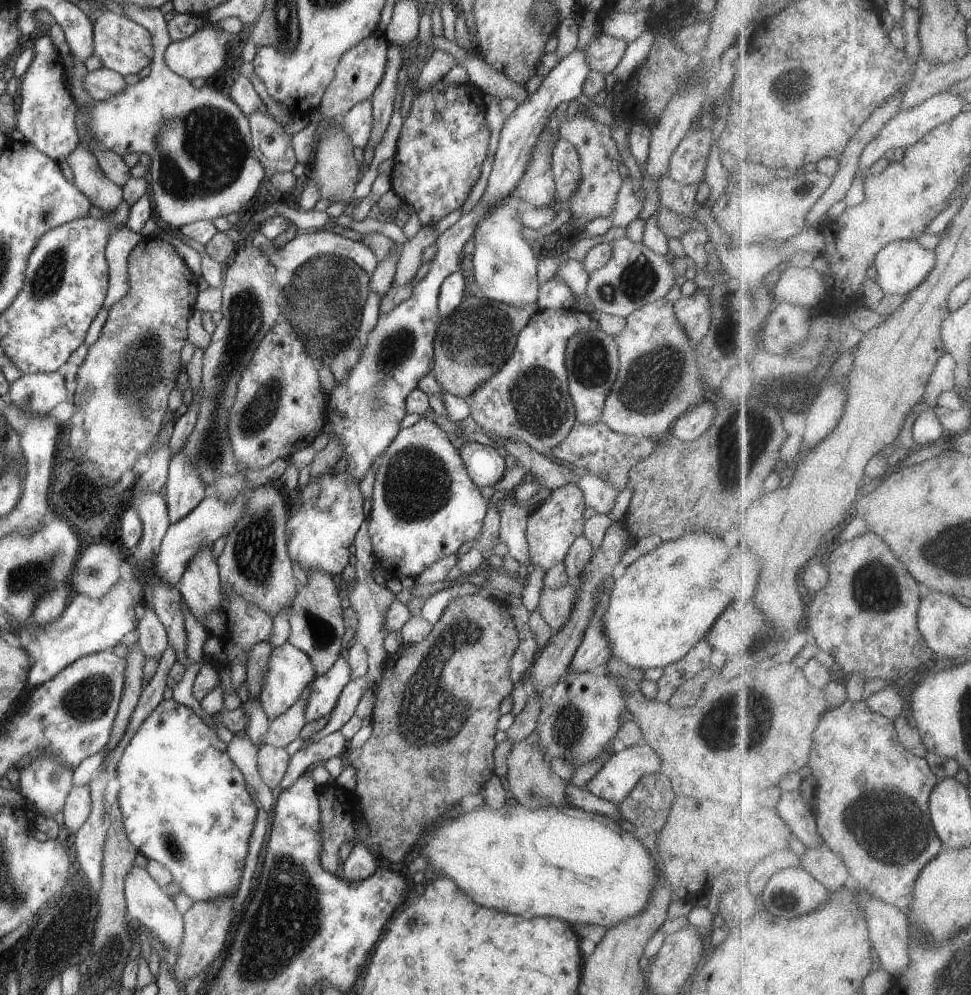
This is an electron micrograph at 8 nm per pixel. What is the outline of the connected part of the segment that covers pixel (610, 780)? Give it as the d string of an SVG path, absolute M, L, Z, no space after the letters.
M647 744L634 745L621 751L616 751L602 765L602 768L587 782L586 790L598 798L613 802L618 805L624 800L628 793L635 787L635 784L649 774L656 774L660 771L661 760Z

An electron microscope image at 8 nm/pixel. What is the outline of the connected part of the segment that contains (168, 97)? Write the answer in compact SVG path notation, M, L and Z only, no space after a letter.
M138 5L120 6L130 20L150 31L154 51L151 71L143 80L128 83L120 94L103 101L92 100L89 107L77 109L75 123L79 144L88 148L94 140L122 158L129 152L148 154L152 162L145 179L147 186L150 186L150 198L158 216L172 230L181 229L196 221L212 221L232 212L238 213L240 208L244 208L254 198L266 177L270 178L254 150L249 118L226 92L212 88L212 81L206 82L201 88L195 88L186 77L181 77L168 68L164 53L172 39L160 9L145 9Z

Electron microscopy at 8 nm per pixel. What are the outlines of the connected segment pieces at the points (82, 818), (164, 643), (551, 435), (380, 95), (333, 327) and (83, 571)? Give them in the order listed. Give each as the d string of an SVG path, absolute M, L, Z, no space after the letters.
M89 785L85 787L74 787L66 797L62 816L64 826L75 833L91 815L92 799Z
M145 601L139 609L138 646L147 659L159 658L163 655L166 648L169 647L168 635L162 621L154 612L152 605Z
M577 308L542 309L530 317L528 324L519 332L515 348L510 351L506 362L500 365L494 374L466 399L469 400L470 416L487 433L496 448L502 446L501 441L508 439L527 444L543 455L549 455L552 448L558 446L576 426L576 409L569 393L569 370L566 368L566 347L571 337L580 331L593 331L599 324L592 315Z
M389 43L387 67L378 84L371 101L373 104L373 129L369 145L376 146L377 142L384 136L388 128L392 113L394 112L394 100L396 100L397 82L402 70L404 56L403 47L396 43Z
M320 255L293 270L290 282L283 288L286 302L281 314L294 327L318 368L354 338L370 294L369 280L370 275L356 261L343 256Z
M104 543L88 546L75 560L73 594L102 598L120 581L120 564L126 557L122 548Z

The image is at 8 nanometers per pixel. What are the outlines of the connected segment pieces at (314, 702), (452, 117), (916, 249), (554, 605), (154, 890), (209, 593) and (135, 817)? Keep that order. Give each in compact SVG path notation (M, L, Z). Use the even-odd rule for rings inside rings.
M343 657L326 671L326 674L312 680L313 690L307 700L305 717L308 721L315 721L328 717L334 710L342 689L351 681L351 668Z
M443 78L426 90L413 91L410 114L403 120L389 177L392 190L418 214L426 227L435 227L450 212L462 208L480 178L482 162L489 156L491 135L483 97L484 94L472 84L448 86Z
M919 239L894 241L879 252L877 280L887 295L910 296L935 271L938 259L937 249L926 248Z
M577 583L566 584L559 589L543 588L537 609L542 613L553 634L571 619L578 593Z
M135 864L125 878L126 910L131 918L137 919L149 932L158 936L168 950L178 954L183 939L183 916L176 909L173 897L160 888L161 886L150 876L146 865Z
M202 547L177 584L184 604L201 624L223 601L217 560L211 548Z
M174 699L163 700L155 709L146 717L138 732L131 738L129 745L123 750L120 762L116 769L115 784L119 787L117 801L121 808L123 816L123 825L128 835L128 840L137 848L140 857L145 860L155 860L163 864L172 874L173 880L180 884L182 893L196 901L207 901L220 895L236 895L240 886L242 872L246 855L248 854L248 840L250 833L256 822L258 808L254 803L254 798L246 791L244 775L238 770L238 767L232 762L227 755L227 744L218 739L216 732L204 724L190 707L182 705Z

